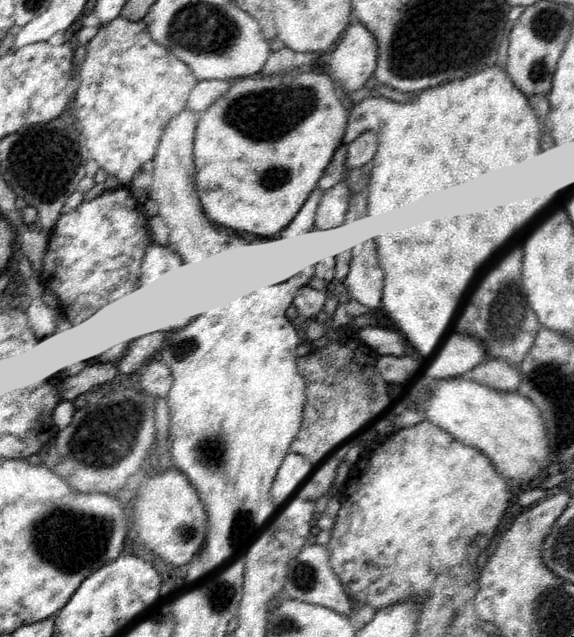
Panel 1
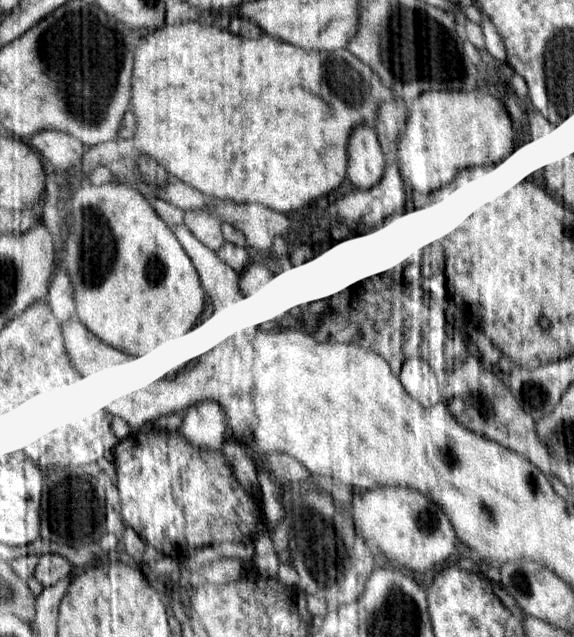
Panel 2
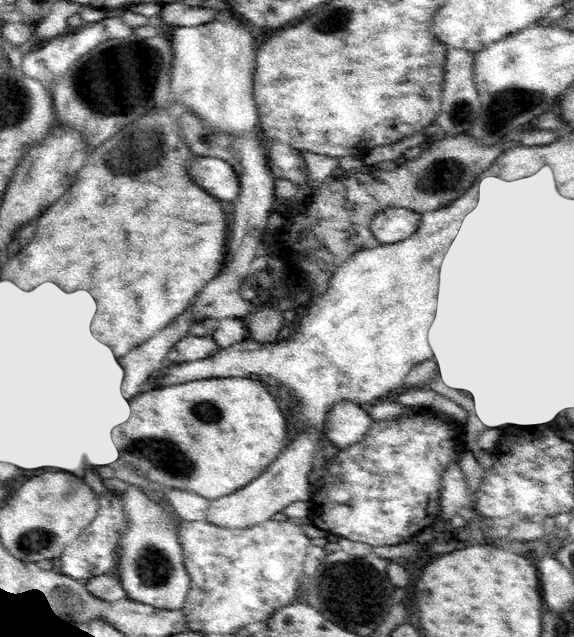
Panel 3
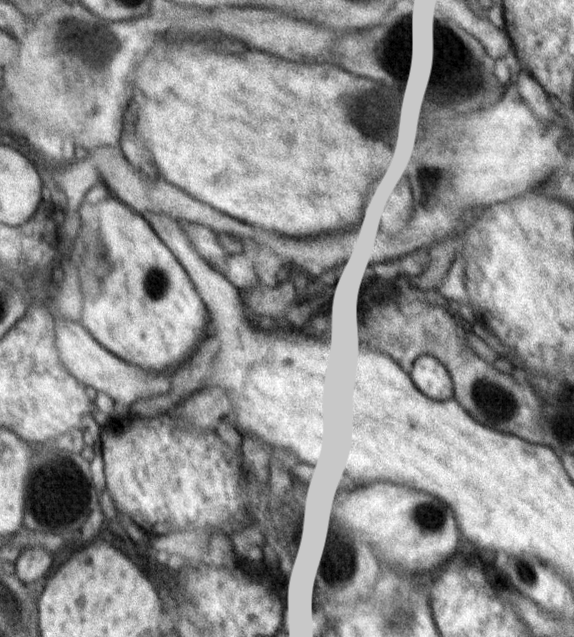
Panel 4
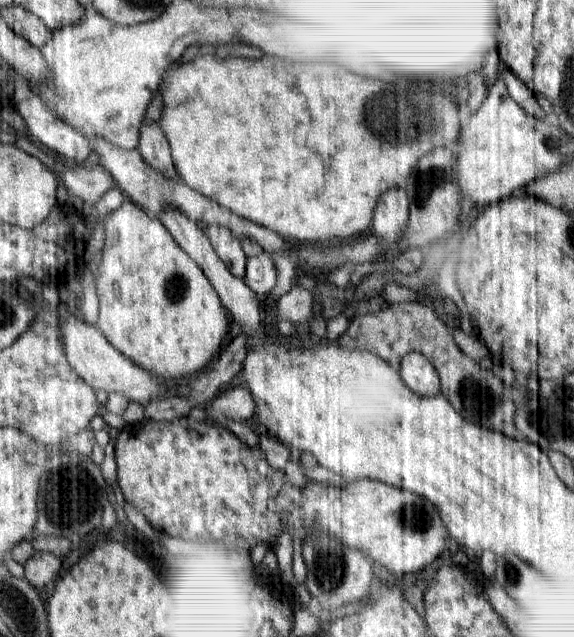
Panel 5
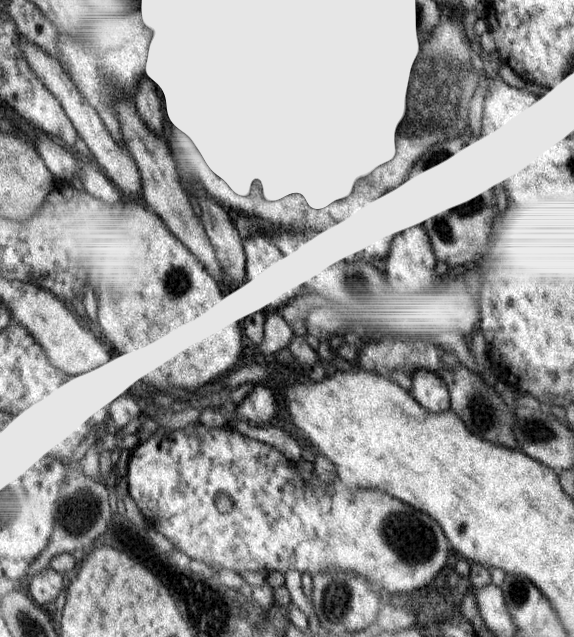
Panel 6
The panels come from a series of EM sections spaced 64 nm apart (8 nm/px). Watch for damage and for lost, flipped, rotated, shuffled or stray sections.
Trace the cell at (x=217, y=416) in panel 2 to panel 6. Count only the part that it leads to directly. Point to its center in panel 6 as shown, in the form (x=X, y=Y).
(x=259, y=408)

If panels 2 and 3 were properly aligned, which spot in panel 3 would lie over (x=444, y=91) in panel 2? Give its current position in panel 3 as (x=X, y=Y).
(x=171, y=73)

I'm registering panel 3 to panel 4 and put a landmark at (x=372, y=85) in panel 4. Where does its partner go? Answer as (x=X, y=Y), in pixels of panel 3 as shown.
(x=115, y=137)

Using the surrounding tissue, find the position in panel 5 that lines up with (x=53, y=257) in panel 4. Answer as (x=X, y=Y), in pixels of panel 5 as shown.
(x=66, y=260)

